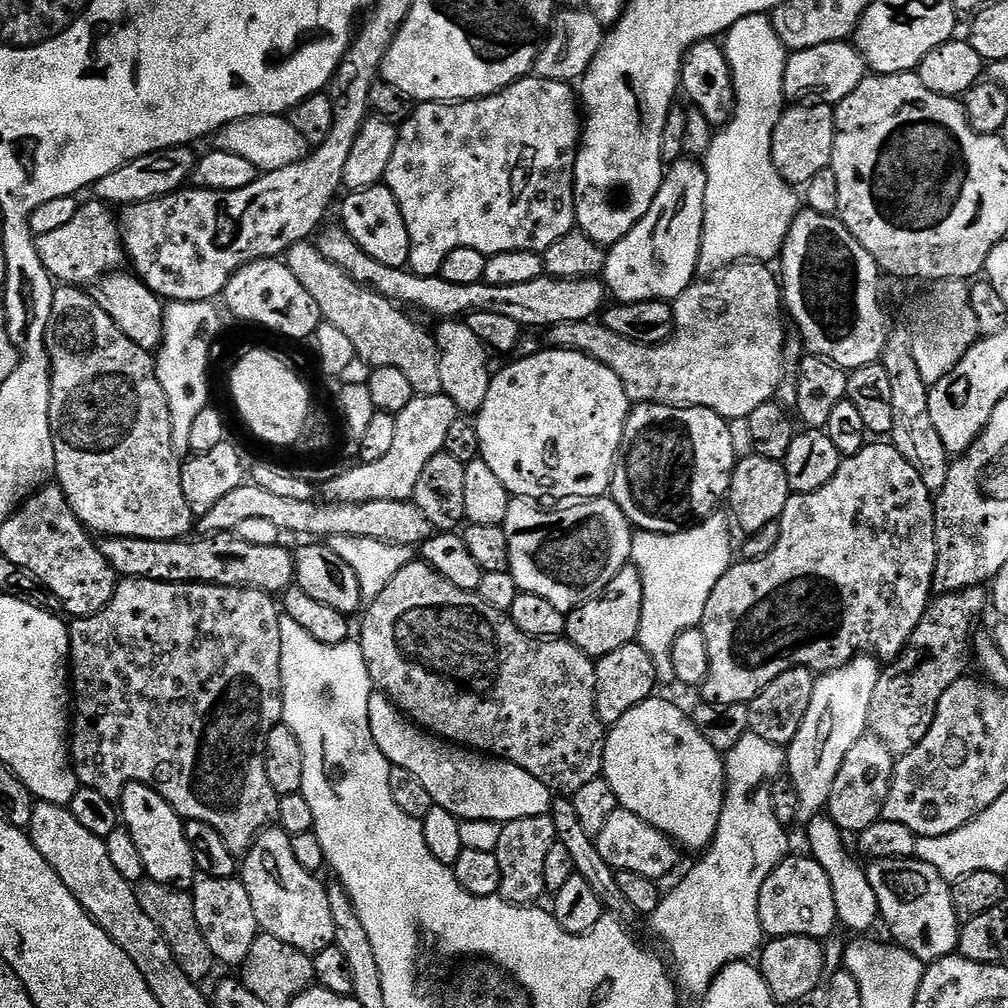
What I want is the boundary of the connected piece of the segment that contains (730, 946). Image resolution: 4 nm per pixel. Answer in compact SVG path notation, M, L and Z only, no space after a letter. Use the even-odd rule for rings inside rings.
M747 732L726 754L726 787L724 805L718 822L718 830L708 845L704 856L684 877L672 893L661 899L658 910L650 917L652 928L672 947L672 956L680 967L680 976L700 994L708 991L712 979L728 964L735 960L747 961L761 951L765 943L764 927L760 925L758 898L766 878L789 855L788 836L776 817L776 808L772 805L772 783L786 768L786 752L766 738Z

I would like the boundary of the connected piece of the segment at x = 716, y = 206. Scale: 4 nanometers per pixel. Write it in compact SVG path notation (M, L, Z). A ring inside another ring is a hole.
M732 34L723 37L722 47L732 71L736 103L732 105L732 117L713 135L710 150L702 160L706 174L706 202L698 272L704 278L722 272L737 262L775 261L784 251L790 226L796 213L802 208L802 200L797 189L791 184L784 183L772 157L774 126L778 124L778 118L786 110L784 75L788 56L784 54L772 56L772 48L768 44L736 44Z

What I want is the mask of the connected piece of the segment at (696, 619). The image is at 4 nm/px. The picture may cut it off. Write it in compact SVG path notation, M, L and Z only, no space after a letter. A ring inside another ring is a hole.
M713 514L682 532L642 532L632 537L631 563L642 574L642 622L638 643L654 662L656 679L661 685L676 679L672 661L672 643L678 634L697 627L703 621L706 602L718 578L732 567L733 525L727 515Z

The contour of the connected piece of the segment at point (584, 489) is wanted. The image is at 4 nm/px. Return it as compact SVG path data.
M549 347L541 350L533 357L522 358L520 361L505 363L501 372L497 371L490 382L490 390L486 394L486 402L482 402L482 410L475 417L474 423L478 430L478 442L480 443L480 459L494 470L494 475L506 486L506 490L513 497L527 498L533 502L543 501L543 496L553 496L556 502L579 502L582 500L595 500L598 496L608 496L612 487L612 475L616 469L616 455L624 441L624 427L628 421L630 401L618 374L610 370L602 362L590 358L581 352L571 352L561 348Z

